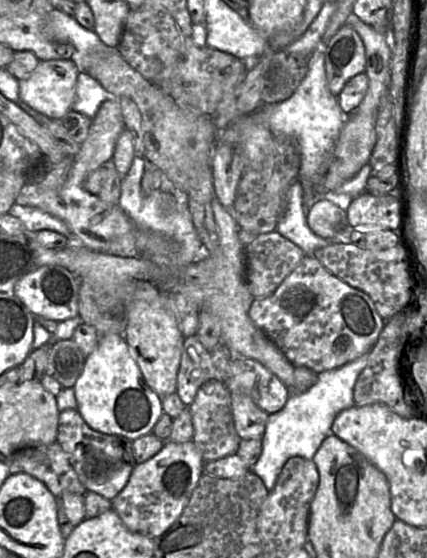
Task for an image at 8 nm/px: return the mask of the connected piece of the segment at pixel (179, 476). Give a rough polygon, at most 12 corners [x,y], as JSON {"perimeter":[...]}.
{"perimeter":[[167,440],[111,501],[129,531],[160,537],[203,474],[192,440]]}

